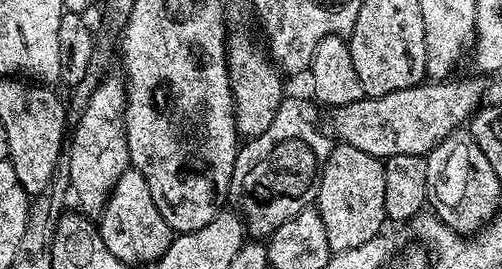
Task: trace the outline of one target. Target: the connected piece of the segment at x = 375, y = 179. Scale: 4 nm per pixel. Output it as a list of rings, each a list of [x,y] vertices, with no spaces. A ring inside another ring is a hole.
[[[344,142],[334,147],[321,172],[315,201],[317,213],[323,218],[323,227],[327,230],[330,253],[355,250],[363,246],[363,242],[371,242],[382,235],[381,223],[387,220],[386,194],[385,166],[378,157],[363,154],[363,150],[355,150],[355,146]]]

